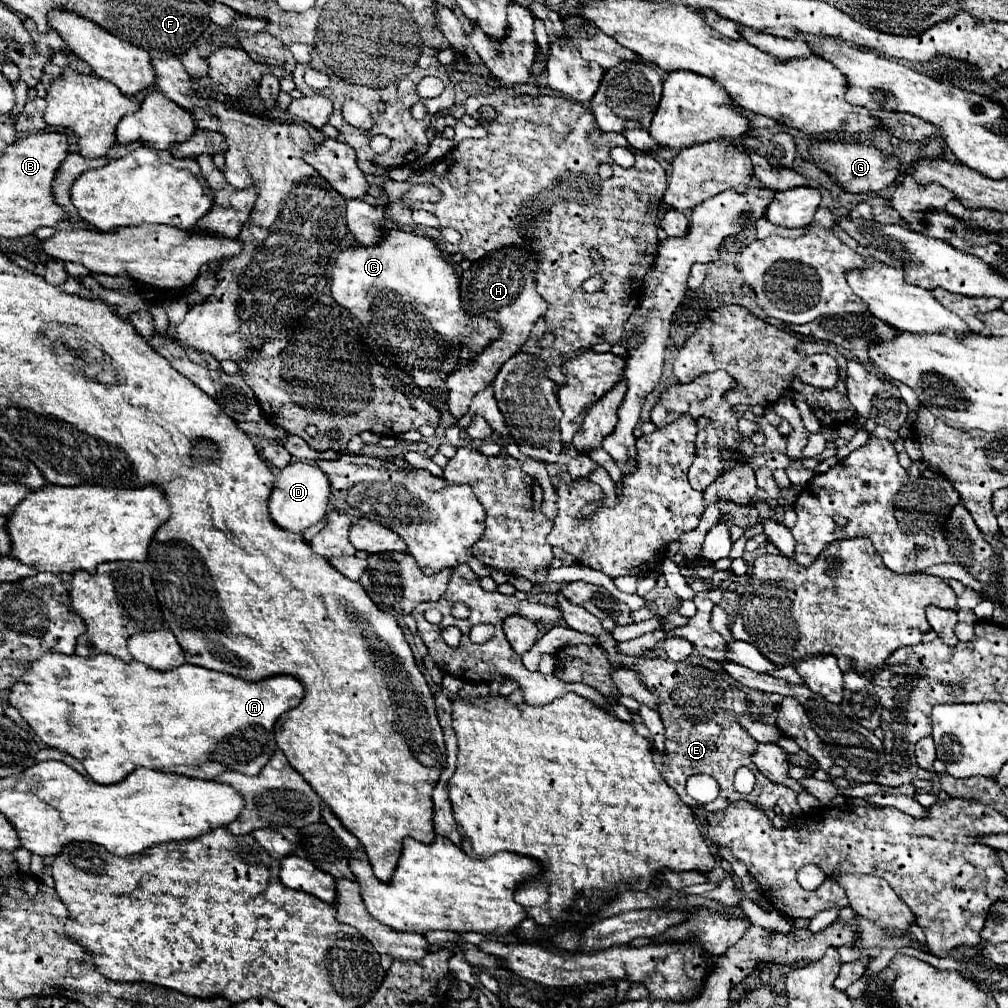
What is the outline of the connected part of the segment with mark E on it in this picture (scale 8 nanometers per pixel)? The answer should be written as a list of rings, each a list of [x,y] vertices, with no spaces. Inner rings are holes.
[[[558,594],[558,606],[564,610],[564,622],[572,630],[594,636],[598,640],[598,646],[602,646],[602,650],[606,650],[606,656],[610,658],[610,662],[620,662],[624,668],[636,670],[640,674],[642,684],[652,694],[658,694],[658,698],[660,698],[658,714],[666,728],[666,734],[664,734],[666,754],[660,754],[658,768],[660,768],[664,780],[674,790],[678,790],[678,796],[684,802],[688,802],[692,808],[702,808],[706,812],[718,812],[718,810],[726,810],[726,806],[732,804],[734,800],[746,798],[764,814],[772,812],[776,806],[782,810],[782,814],[786,818],[796,818],[802,812],[796,802],[796,794],[782,784],[770,782],[764,774],[758,774],[756,786],[750,794],[744,796],[744,794],[738,794],[732,790],[734,772],[740,766],[748,766],[754,770],[754,762],[752,762],[750,754],[754,754],[754,746],[758,746],[758,742],[740,726],[738,718],[748,716],[754,722],[762,722],[764,714],[760,714],[754,708],[754,704],[746,698],[746,694],[738,686],[732,684],[734,680],[730,678],[730,674],[726,670],[716,672],[716,670],[708,670],[698,664],[672,662],[672,660],[664,660],[664,658],[626,658],[626,654],[618,654],[620,644],[612,638],[612,634],[600,624],[600,620],[596,616],[582,610],[580,606],[568,602],[562,594]],[[692,774],[714,776],[720,786],[720,798],[716,798],[714,802],[704,804],[704,806],[690,802],[690,798],[686,798],[688,796],[686,780]]]

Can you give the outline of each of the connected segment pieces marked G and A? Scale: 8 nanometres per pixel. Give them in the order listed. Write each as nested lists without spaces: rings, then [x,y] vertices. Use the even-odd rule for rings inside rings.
[[[816,142],[810,148],[810,154],[814,156],[818,168],[826,170],[848,192],[876,192],[890,186],[898,178],[898,158],[886,156],[872,144],[868,146],[862,142]]]
[[[44,654],[40,660],[32,662],[28,674],[12,686],[8,702],[20,710],[22,718],[46,746],[78,758],[94,782],[116,784],[140,766],[206,780],[214,780],[226,770],[254,776],[276,752],[276,720],[280,714],[298,706],[302,698],[304,686],[290,674],[246,682],[230,674],[190,664],[158,672],[136,660],[126,664],[110,654],[88,658],[76,654]]]

